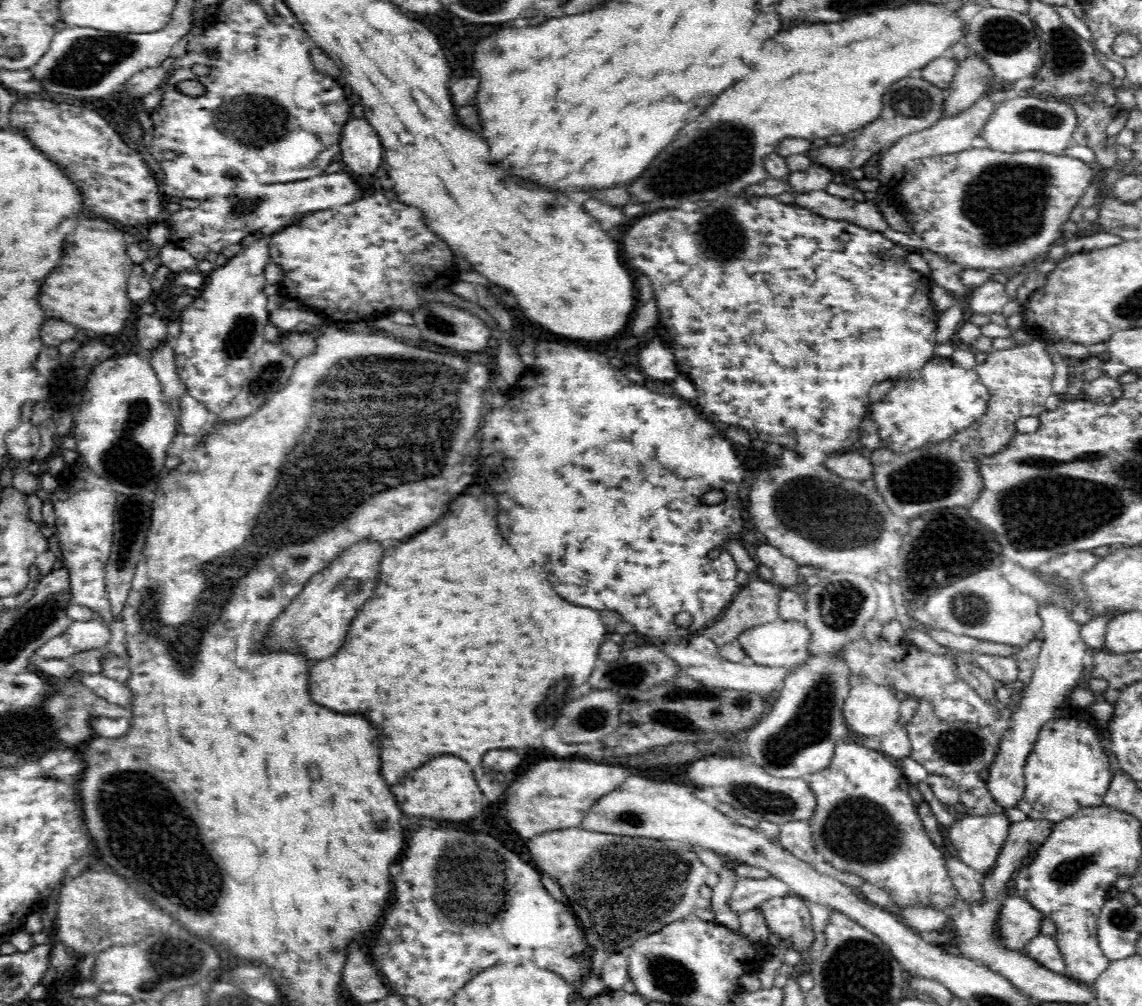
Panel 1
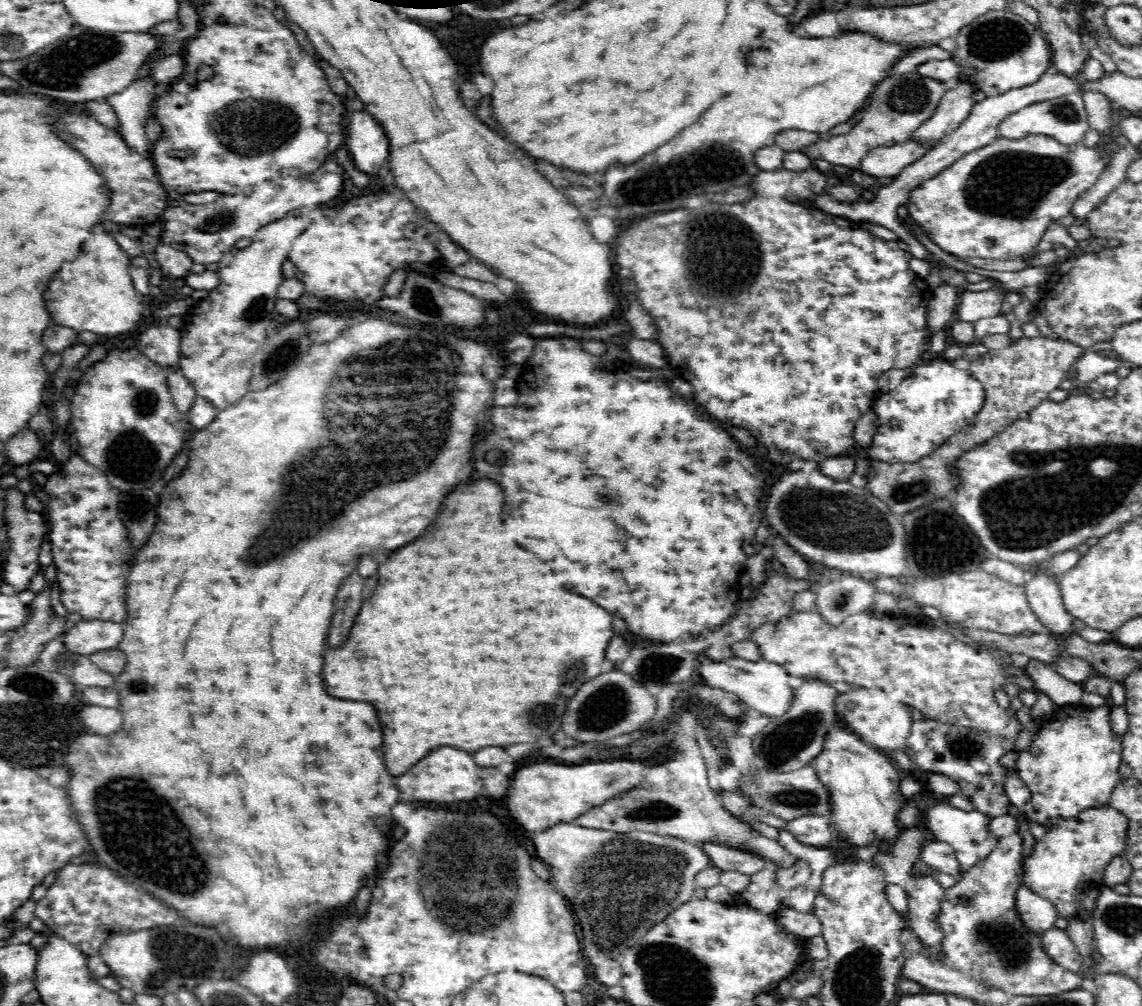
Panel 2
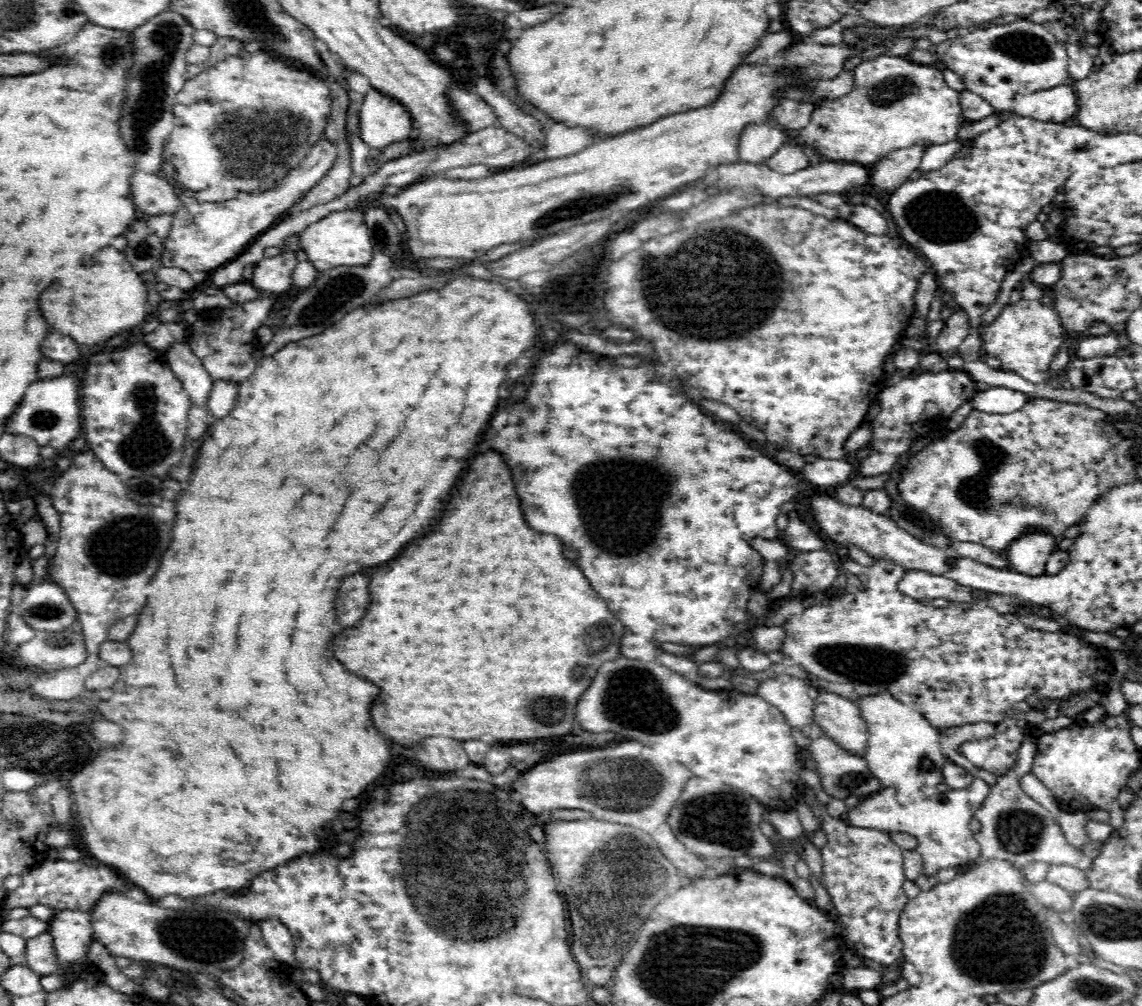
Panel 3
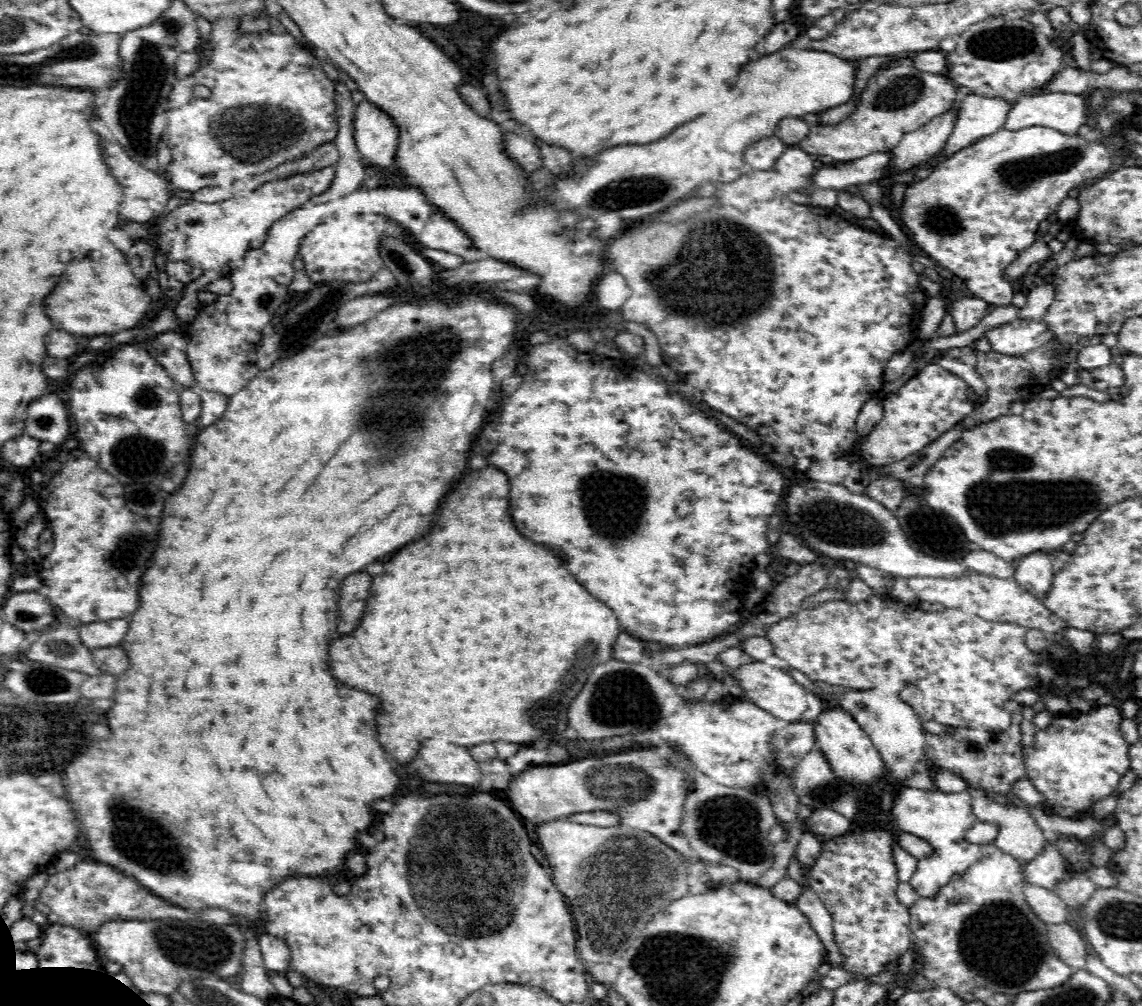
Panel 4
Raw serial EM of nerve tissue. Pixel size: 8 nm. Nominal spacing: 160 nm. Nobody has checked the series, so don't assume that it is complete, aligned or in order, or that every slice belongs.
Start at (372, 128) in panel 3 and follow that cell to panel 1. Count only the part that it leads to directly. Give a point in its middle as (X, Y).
(361, 149)

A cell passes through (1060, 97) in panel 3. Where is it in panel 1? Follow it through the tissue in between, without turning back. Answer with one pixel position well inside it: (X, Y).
(1023, 123)

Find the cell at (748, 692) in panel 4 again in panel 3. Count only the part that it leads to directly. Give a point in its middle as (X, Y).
(790, 694)

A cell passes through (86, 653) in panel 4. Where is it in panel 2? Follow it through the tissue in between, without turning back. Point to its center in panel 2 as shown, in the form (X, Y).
(79, 668)

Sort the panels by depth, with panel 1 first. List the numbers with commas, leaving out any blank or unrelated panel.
1, 2, 4, 3

